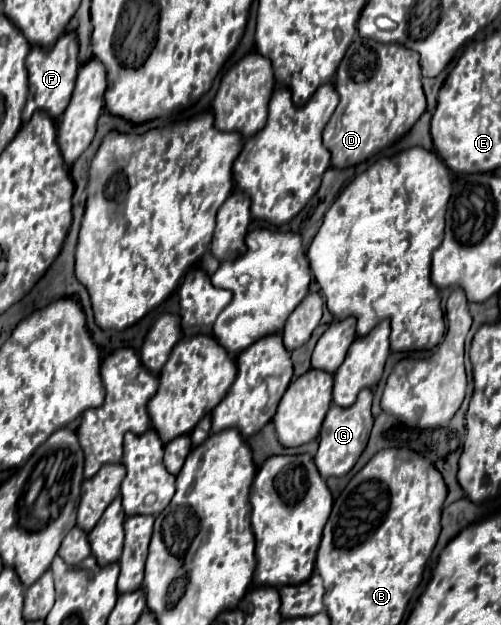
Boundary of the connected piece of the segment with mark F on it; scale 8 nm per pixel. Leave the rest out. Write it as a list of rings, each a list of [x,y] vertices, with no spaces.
[[[65,33],[51,49],[39,49],[39,47],[31,49],[25,61],[27,73],[29,73],[29,97],[23,109],[23,123],[27,123],[33,111],[37,109],[47,111],[55,119],[63,115],[63,111],[69,105],[73,87],[75,87],[75,79],[77,79],[77,69],[79,69],[77,51],[79,51],[79,43],[73,33]]]

